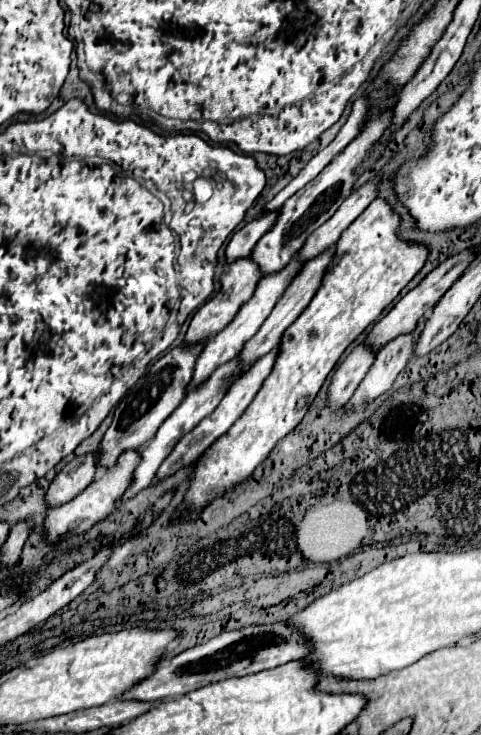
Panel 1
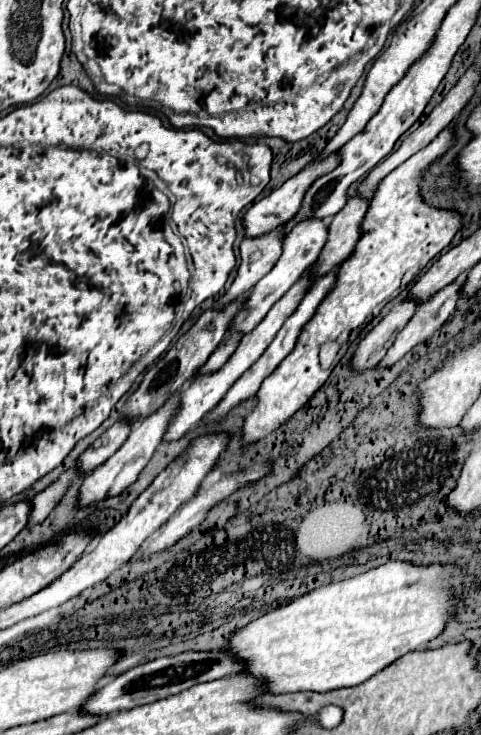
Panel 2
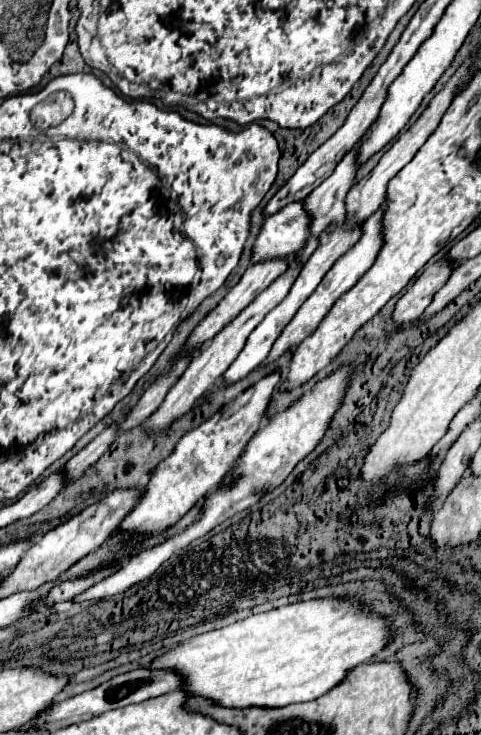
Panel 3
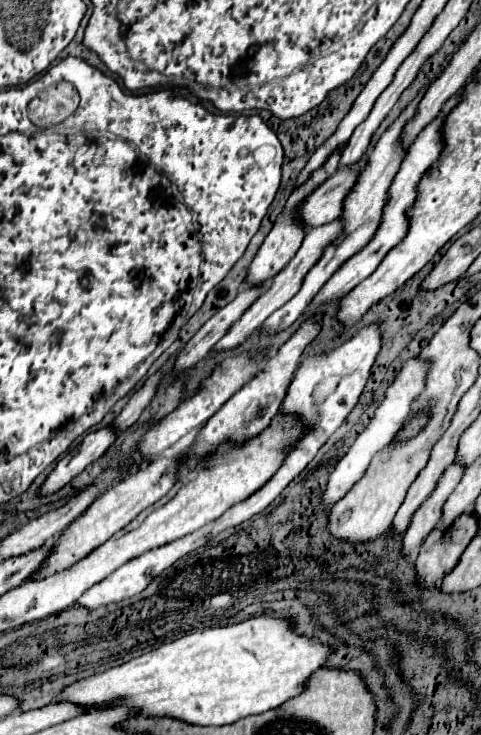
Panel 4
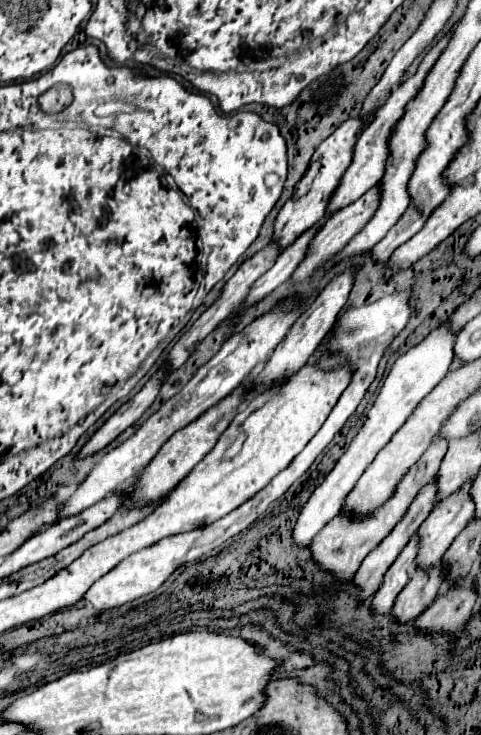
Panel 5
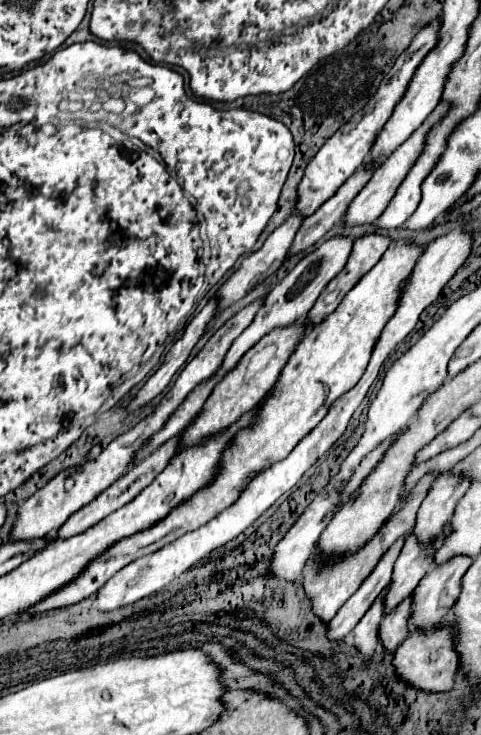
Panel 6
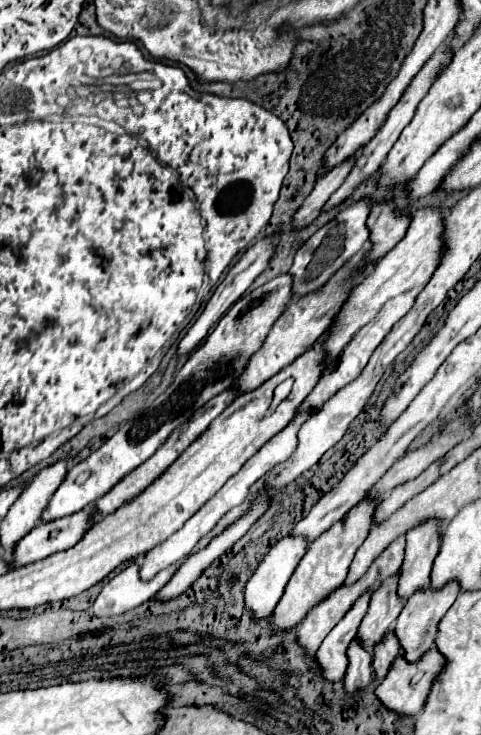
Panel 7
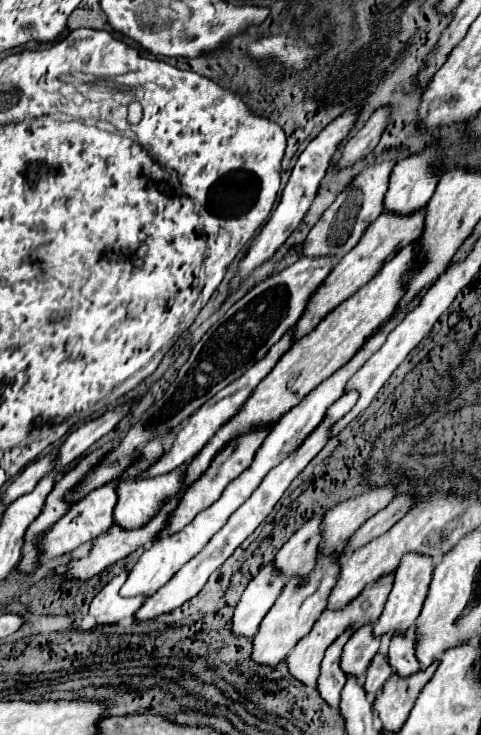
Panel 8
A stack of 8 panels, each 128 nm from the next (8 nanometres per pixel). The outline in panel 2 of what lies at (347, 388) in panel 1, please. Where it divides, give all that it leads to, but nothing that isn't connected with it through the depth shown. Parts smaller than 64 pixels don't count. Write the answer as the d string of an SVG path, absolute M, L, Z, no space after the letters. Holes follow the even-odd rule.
M412 298L398 300L392 306L392 310L366 334L366 338L360 340L354 354L356 360L352 360L352 364L356 364L356 370L372 368L384 358L384 352L392 346L392 342L396 340L396 334L414 316L416 308L418 308L418 302Z

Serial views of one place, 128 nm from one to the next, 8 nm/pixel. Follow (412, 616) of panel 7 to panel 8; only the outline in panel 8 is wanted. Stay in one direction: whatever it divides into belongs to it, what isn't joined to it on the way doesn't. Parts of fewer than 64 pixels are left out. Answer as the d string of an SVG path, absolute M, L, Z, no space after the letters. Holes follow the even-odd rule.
M408 632L408 636L396 636L396 640L390 642L388 662L400 678L408 678L420 670L420 664L416 664L416 656L412 652L412 632Z

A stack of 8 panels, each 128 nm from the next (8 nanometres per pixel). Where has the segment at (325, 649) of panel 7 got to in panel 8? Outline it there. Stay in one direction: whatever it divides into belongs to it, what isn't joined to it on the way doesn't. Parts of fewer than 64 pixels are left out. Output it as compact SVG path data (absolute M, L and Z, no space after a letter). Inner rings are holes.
M340 636L340 640L336 640L332 648L328 648L328 654L324 656L322 664L322 674L318 680L318 692L332 708L340 708L340 692L346 684L346 676L340 672L340 648L344 648L346 642L348 636Z

